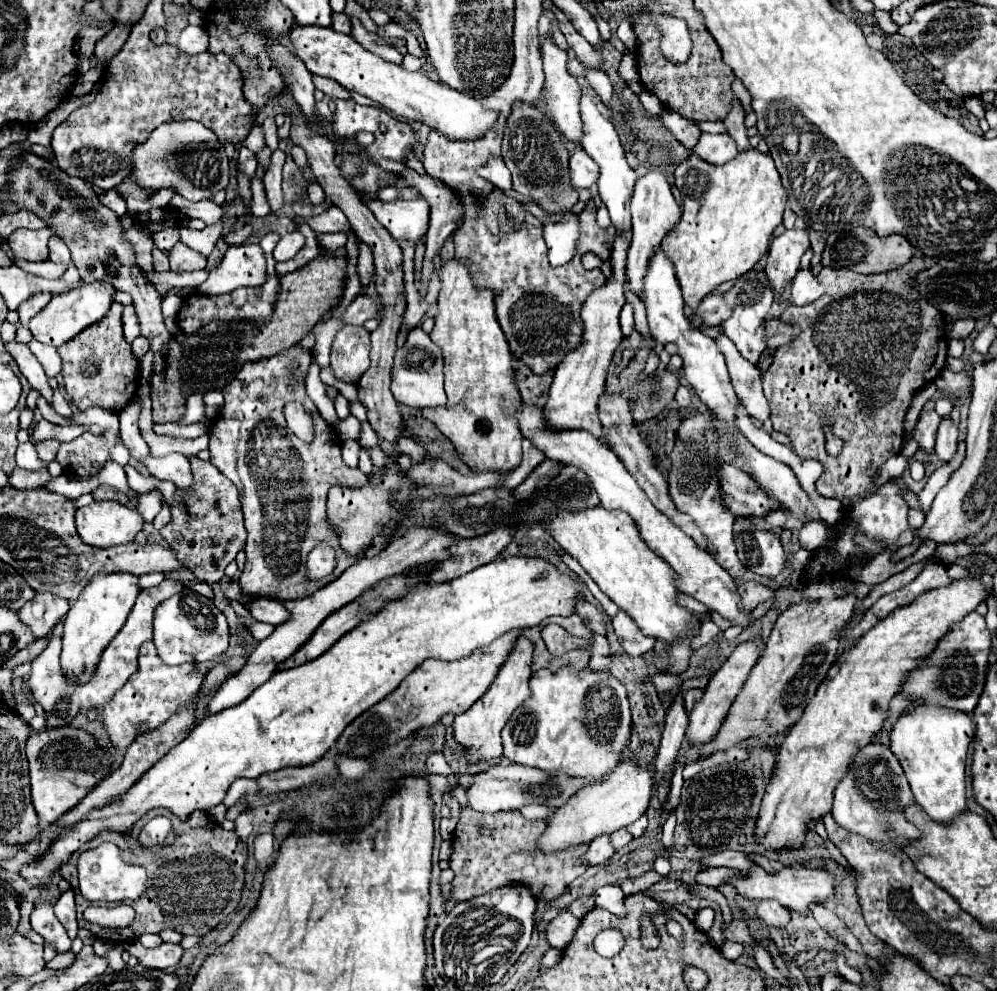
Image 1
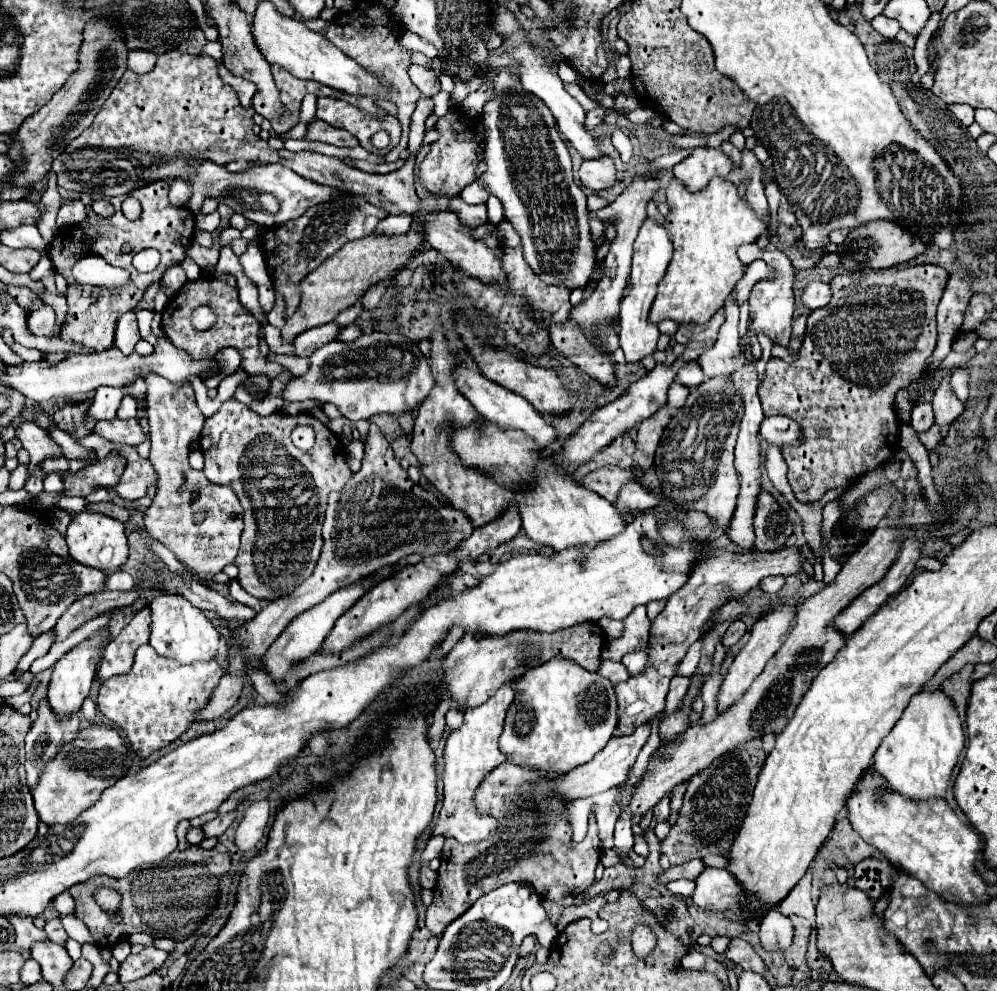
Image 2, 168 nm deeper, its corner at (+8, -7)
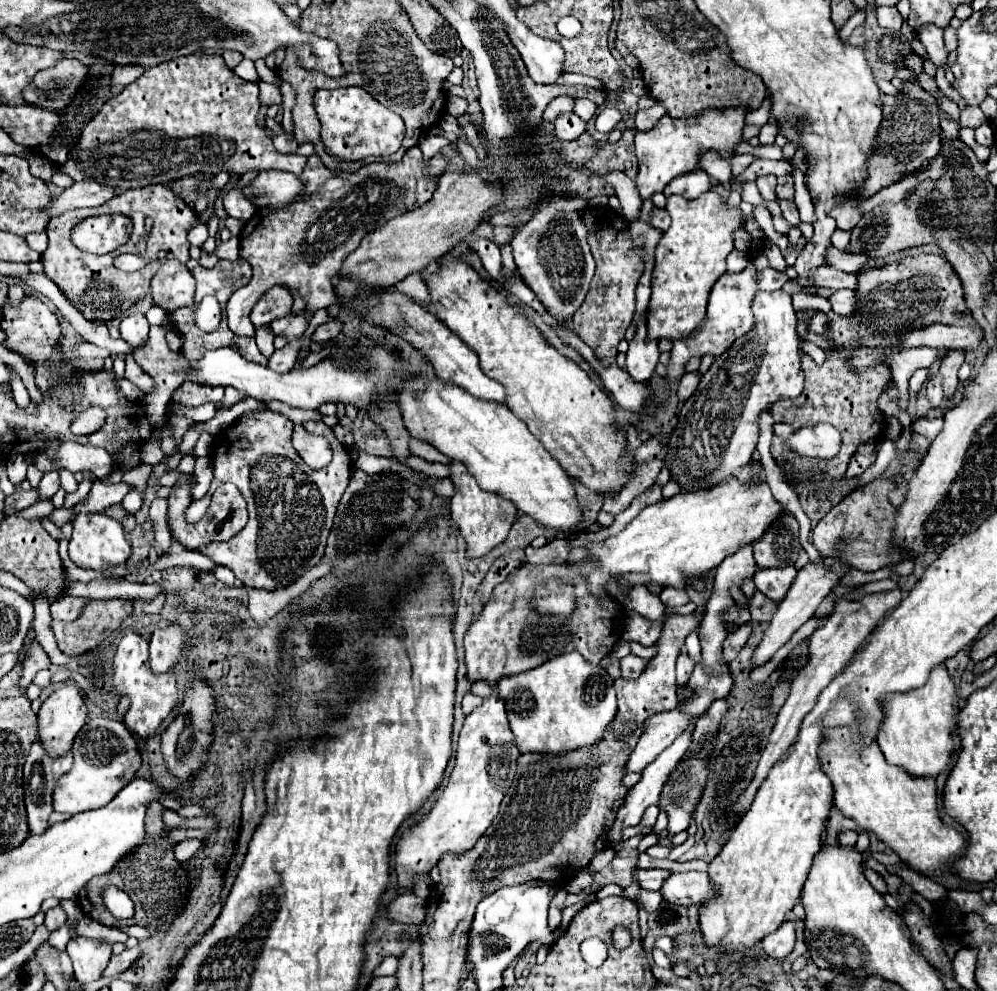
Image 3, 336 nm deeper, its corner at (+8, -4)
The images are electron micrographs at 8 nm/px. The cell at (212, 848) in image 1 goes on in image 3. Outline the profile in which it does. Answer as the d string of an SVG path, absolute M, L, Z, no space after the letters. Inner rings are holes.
M153 803L149 805L149 817L145 819L145 823L149 825L149 845L143 845L141 849L135 849L133 853L129 853L129 857L125 857L125 861L121 861L121 865L117 865L117 869L113 869L113 873L101 875L91 879L81 891L79 891L79 905L83 909L83 913L91 919L95 919L101 925L113 925L113 927L131 927L131 925L141 925L149 931L161 931L163 927L173 925L175 917L181 915L181 911L185 909L185 901L179 901L181 893L187 893L187 871L185 867L175 859L175 851L173 845L169 845L167 841L167 833L165 833L165 823L163 823L163 811L165 807L161 803ZM105 885L117 885L121 891L125 891L133 903L135 903L135 915L131 919L123 919L117 921L113 919L113 915L103 907L101 903L101 889Z

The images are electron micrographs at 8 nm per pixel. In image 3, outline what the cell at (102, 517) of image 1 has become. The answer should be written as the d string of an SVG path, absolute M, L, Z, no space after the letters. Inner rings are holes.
M79 513L71 523L73 523L73 535L69 541L69 557L77 567L107 571L127 563L127 559L131 557L131 545L119 521L113 521L103 513Z

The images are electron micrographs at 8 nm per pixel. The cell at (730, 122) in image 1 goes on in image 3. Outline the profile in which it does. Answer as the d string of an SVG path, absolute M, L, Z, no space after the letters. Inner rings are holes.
M833 245L827 247L827 251L825 251L825 263L829 267L843 269L847 273L859 273L861 269L869 269L867 267L869 259L865 255L853 255L853 253L847 253L847 251L839 251Z

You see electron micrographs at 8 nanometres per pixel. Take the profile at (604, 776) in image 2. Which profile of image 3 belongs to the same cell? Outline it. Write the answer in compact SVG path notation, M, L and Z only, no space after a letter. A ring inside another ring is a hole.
M677 709L647 717L645 731L639 737L635 749L631 751L627 763L623 765L623 771L639 773L641 769L645 769L645 765L653 761L653 757L657 757L657 753L661 753L661 749L665 749L669 741L673 741L673 737L681 733L681 729L685 729L685 715L677 713Z

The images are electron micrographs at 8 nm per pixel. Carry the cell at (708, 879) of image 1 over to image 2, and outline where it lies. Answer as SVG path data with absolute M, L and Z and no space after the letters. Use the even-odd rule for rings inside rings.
M677 880L667 884L667 892L675 896L691 896L693 890L695 890L695 882L689 882L689 880Z

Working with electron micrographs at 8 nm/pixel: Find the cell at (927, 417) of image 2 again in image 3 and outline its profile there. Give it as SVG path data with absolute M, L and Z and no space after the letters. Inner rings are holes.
M933 375L929 381L927 381L927 399L933 407L937 407L941 401L943 401L943 393L941 393L941 377L939 375Z

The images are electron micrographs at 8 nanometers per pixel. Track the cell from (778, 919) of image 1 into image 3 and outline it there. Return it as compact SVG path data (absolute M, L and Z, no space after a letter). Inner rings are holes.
M783 921L779 925L779 929L775 933L771 933L769 937L765 937L761 943L769 957L775 957L775 959L787 957L795 945L795 923Z

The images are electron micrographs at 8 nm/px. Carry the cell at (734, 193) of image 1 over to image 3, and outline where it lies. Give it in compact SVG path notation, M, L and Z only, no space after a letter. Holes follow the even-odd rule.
M717 191L703 193L697 199L669 195L665 209L671 215L671 227L663 233L655 253L653 291L647 311L649 339L681 339L703 323L707 297L721 273L725 273L725 259L733 251L733 231L743 227L741 209L729 207Z

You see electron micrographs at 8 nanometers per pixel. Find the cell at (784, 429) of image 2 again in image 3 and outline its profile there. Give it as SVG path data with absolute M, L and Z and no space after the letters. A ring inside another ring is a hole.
M829 423L801 425L785 439L785 445L797 455L829 459L837 455L841 435L837 435L837 429L833 429L833 425Z

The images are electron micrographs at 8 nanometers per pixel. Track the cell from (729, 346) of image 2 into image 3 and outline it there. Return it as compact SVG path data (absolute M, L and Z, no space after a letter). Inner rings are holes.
M733 251L729 257L727 257L727 271L729 273L735 273L735 271L743 271L745 265L747 265L747 253L745 251Z

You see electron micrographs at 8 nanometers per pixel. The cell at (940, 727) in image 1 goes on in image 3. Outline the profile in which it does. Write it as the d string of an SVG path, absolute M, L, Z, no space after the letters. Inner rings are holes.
M945 665L933 669L929 681L923 687L909 693L895 693L893 697L885 697L885 725L877 737L885 761L905 769L913 777L935 779L949 765L955 751L955 697L955 685Z

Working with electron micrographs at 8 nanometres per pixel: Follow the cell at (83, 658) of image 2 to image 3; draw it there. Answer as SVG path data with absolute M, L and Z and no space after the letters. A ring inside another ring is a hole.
M65 681L61 689L55 689L41 705L39 709L39 737L43 741L43 745L57 757L63 755L71 749L75 735L79 733L79 729L85 725L85 717L87 717L87 707L85 707L85 699L81 697L79 689L71 683Z

